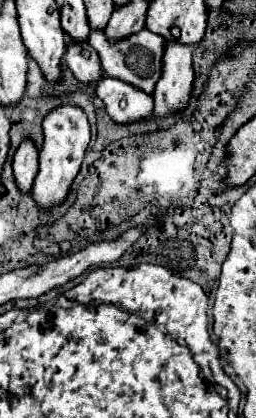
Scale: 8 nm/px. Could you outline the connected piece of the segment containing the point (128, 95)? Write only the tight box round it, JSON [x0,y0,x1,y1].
[95,75,153,123]

